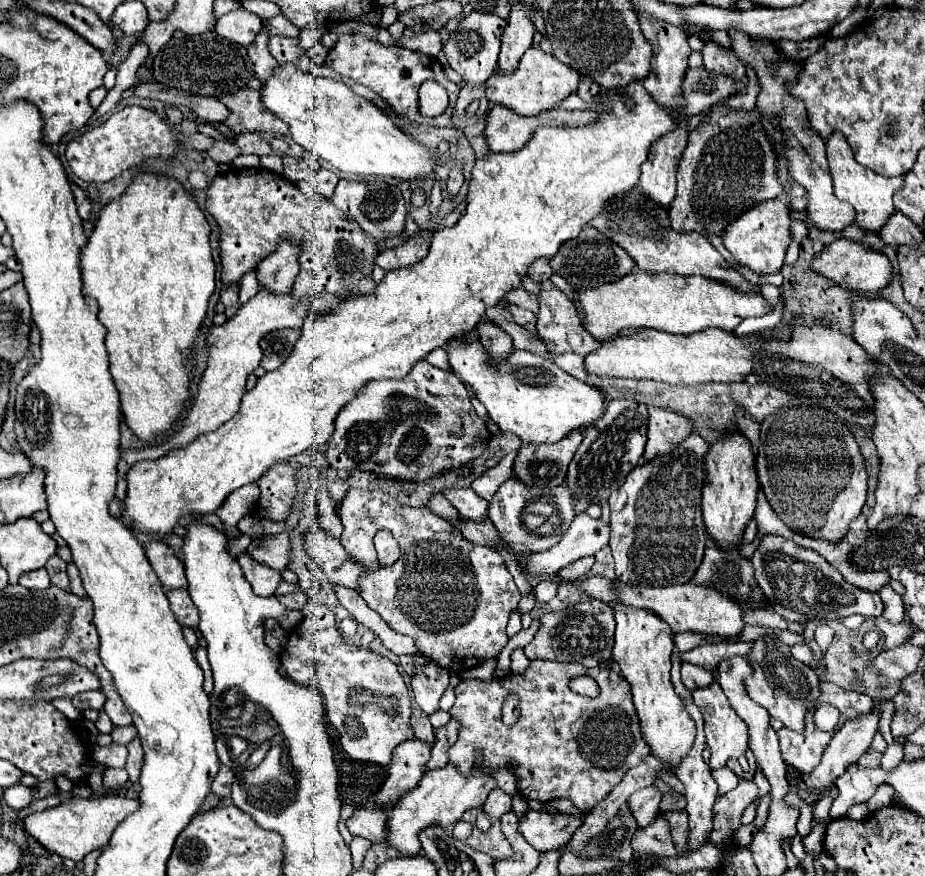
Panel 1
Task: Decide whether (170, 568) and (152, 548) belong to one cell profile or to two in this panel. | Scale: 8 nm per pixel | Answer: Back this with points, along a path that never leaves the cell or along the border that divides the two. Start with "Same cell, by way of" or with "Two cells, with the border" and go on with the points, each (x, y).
Same cell, by way of (158, 559)

